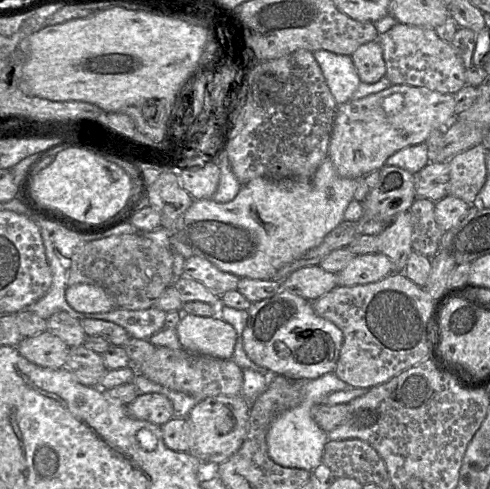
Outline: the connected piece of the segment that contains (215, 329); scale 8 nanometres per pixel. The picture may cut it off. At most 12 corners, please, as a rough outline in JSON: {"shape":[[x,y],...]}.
{"shape":[[184,314],[184,350],[233,357],[237,334],[223,320]]}

